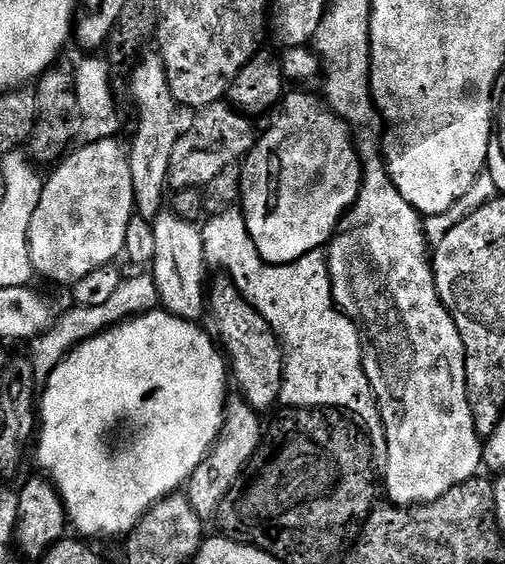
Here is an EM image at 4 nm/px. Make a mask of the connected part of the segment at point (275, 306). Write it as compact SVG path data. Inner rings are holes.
M240 208L214 214L208 221L201 226L206 263L210 267L218 266L218 271L229 275L242 296L259 311L267 324L271 324L281 342L281 351L285 353L285 379L281 382L280 401L289 408L334 408L352 416L369 435L374 455L384 455L385 429L381 423L381 411L377 408L377 397L373 395L365 365L361 363L361 334L356 324L334 303L326 255L321 250L312 250L298 262L271 266L259 256Z

